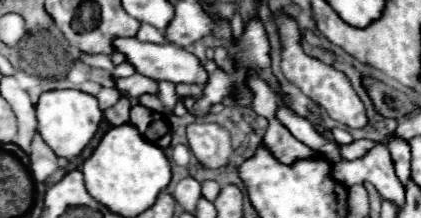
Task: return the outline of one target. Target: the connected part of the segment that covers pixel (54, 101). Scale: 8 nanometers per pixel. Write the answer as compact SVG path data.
M61 89L61 91L43 93L35 105L35 111L37 111L39 135L53 149L57 157L65 157L65 159L71 159L83 151L83 147L91 141L91 137L95 135L103 119L97 99L77 89Z

